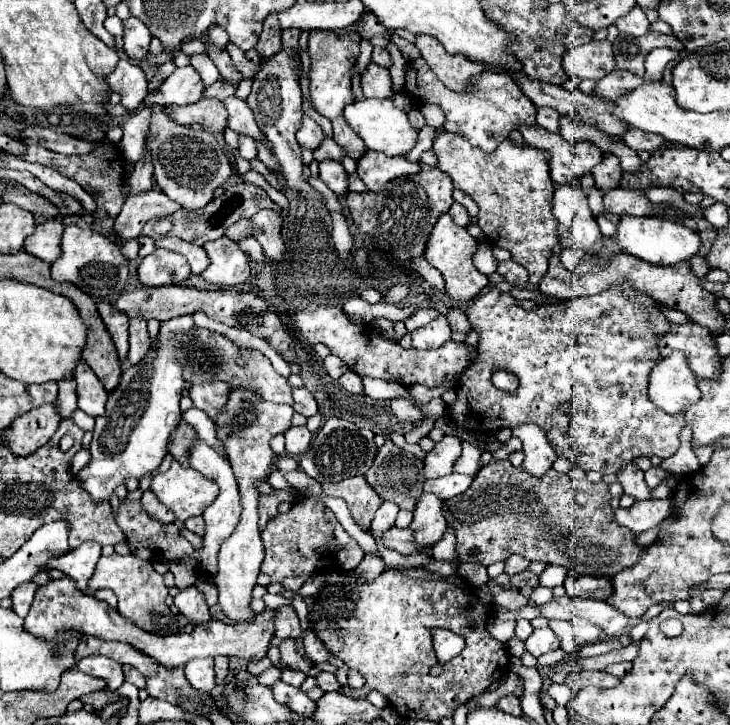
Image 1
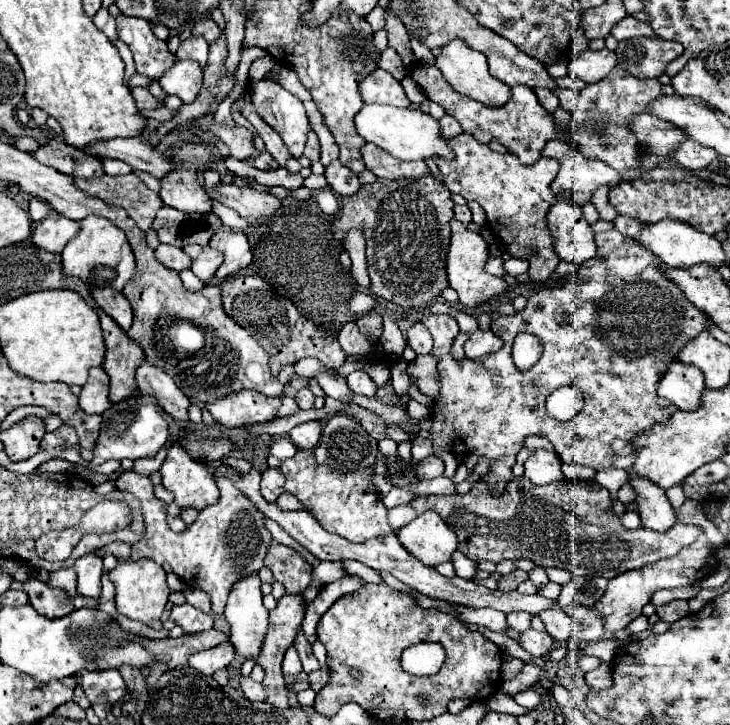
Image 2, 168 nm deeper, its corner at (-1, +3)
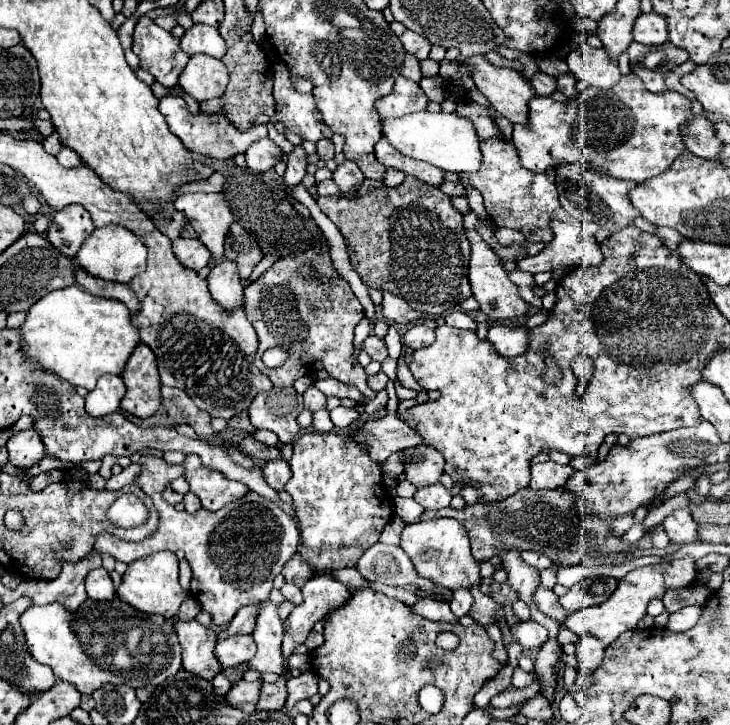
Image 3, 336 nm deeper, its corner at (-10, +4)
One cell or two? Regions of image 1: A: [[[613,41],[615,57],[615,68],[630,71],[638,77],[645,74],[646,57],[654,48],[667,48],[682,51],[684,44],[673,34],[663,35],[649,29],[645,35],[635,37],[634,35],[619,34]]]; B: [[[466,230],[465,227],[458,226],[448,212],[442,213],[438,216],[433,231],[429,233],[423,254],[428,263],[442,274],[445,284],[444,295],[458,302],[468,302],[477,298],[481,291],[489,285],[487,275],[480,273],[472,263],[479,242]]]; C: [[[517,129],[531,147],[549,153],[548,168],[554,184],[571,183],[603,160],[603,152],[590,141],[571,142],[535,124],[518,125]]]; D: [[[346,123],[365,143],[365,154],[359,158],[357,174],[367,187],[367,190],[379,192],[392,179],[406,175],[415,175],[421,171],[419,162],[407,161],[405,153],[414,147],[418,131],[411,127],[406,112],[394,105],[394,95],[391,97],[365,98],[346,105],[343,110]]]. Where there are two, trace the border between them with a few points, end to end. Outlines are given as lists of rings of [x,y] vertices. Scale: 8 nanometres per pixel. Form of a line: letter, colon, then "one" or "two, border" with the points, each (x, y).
A: one
B: one
C: one
D: two, border (366, 150), (381, 151), (390, 156), (402, 156)

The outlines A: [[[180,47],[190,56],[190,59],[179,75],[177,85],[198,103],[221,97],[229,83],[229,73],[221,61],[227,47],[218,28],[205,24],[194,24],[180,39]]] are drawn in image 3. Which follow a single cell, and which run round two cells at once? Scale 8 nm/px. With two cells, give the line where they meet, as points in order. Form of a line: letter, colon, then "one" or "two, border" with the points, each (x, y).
A: two, border (190, 56), (203, 53), (220, 59)

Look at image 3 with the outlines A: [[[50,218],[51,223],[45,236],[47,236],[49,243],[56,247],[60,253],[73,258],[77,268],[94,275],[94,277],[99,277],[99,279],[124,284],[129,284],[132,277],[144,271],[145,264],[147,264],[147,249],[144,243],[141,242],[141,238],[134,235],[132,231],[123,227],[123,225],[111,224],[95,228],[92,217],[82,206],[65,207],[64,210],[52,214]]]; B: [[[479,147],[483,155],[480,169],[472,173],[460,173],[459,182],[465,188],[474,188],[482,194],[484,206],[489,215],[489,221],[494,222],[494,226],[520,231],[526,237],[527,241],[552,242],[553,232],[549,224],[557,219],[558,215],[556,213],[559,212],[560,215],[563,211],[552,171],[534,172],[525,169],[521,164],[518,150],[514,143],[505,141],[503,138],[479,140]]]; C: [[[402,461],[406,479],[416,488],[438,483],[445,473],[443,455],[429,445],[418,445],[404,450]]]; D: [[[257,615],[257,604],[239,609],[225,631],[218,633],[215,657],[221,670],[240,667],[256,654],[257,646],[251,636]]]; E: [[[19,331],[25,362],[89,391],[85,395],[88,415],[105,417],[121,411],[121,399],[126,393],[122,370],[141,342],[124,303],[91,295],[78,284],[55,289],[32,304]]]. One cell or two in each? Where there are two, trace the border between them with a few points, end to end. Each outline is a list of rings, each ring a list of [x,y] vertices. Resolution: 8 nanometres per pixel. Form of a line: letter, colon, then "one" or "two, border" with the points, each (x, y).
A: two, border (95, 228), (80, 244), (74, 257)
B: one
C: one
D: two, border (250, 634), (234, 634), (217, 642)
E: two, border (120, 375), (113, 373), (102, 374), (95, 382), (94, 387), (89, 391)

